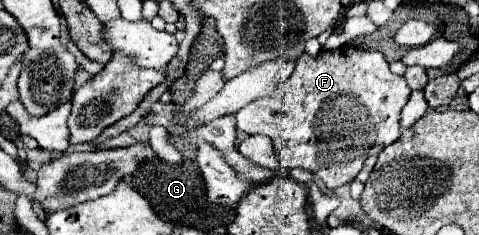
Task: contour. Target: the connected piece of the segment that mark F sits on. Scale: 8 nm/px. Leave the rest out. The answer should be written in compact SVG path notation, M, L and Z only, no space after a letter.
M354 47L322 49L316 57L302 53L286 83L280 83L270 95L242 107L236 113L236 127L248 135L268 135L276 147L278 161L292 163L290 169L320 169L316 171L316 177L320 177L328 189L338 189L358 175L370 153L380 153L400 137L400 113L408 103L410 93L412 89L406 79L388 69L380 51Z

